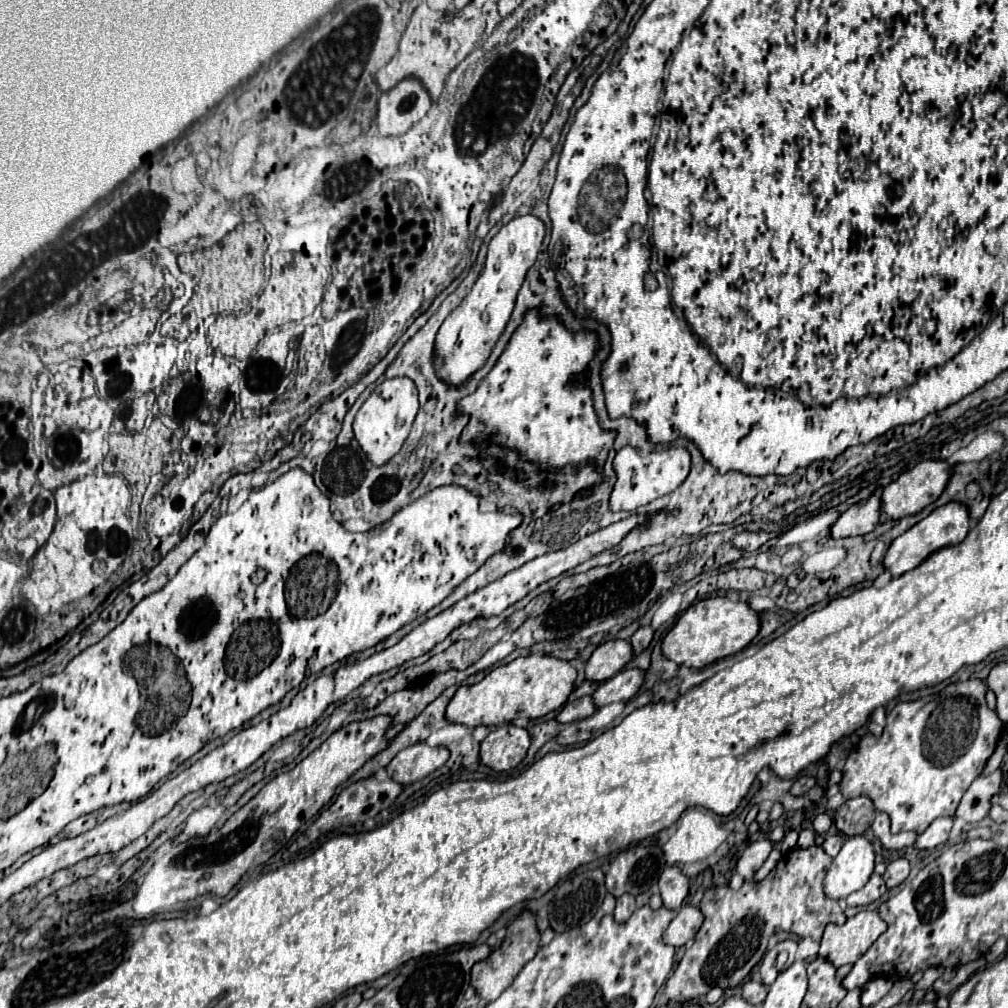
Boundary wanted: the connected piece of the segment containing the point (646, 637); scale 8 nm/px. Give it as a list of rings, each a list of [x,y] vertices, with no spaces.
[[[641,626],[633,636],[631,636],[631,646],[633,646],[633,654],[639,656],[651,642],[653,638],[653,630],[649,626]]]

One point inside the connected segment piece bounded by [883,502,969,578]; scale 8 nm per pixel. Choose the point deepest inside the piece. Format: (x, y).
(947, 525)

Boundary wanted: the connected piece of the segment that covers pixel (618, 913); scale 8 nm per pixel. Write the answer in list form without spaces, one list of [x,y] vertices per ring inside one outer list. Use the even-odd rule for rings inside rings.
[[[623,894],[621,898],[617,898],[617,906],[615,906],[613,916],[615,916],[617,922],[625,922],[625,920],[633,914],[635,908],[637,908],[637,906],[635,906],[635,896]]]

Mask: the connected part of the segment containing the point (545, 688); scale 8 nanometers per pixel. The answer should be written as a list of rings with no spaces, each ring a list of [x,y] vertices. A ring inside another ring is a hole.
[[[525,656],[517,658],[505,666],[489,672],[481,682],[473,686],[459,686],[451,698],[445,718],[447,722],[463,726],[497,726],[501,722],[511,722],[513,718],[541,718],[547,712],[561,708],[577,678],[577,670],[567,662],[553,656]]]

